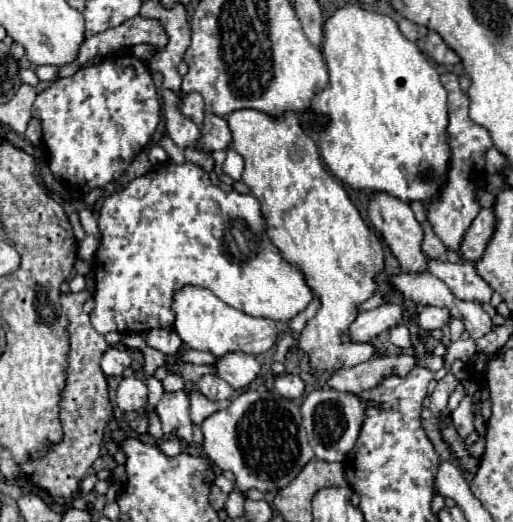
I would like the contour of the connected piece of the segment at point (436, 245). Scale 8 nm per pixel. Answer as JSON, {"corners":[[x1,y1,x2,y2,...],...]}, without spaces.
{"corners":[[422,223,422,229,424,229,424,243,422,243,424,253,426,253,430,259,448,261,446,247,444,247,444,243,442,243,442,241,440,241,440,239,434,235,432,225,430,225,430,223]]}

